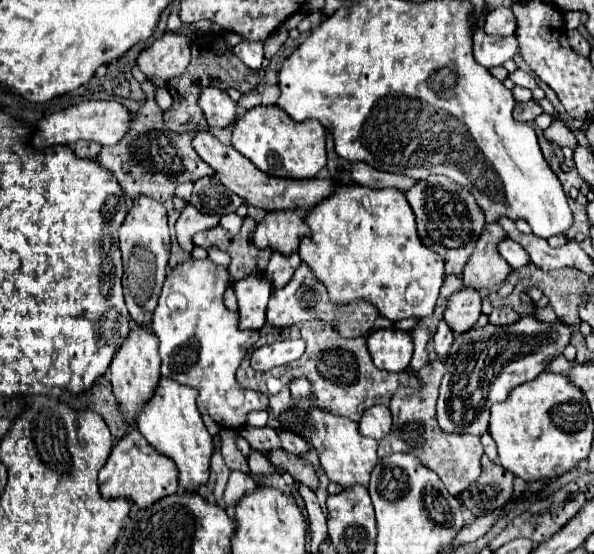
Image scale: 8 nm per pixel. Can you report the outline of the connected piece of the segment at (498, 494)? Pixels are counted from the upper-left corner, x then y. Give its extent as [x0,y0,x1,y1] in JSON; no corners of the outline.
[461,456,513,516]

